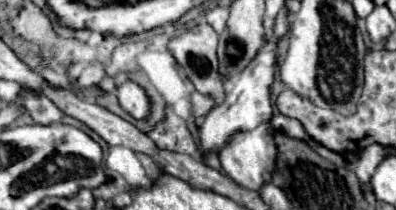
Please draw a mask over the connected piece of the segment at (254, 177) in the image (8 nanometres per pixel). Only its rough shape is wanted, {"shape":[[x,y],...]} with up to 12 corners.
{"shape":[[270,124],[230,138],[224,172],[260,192],[276,162]]}

